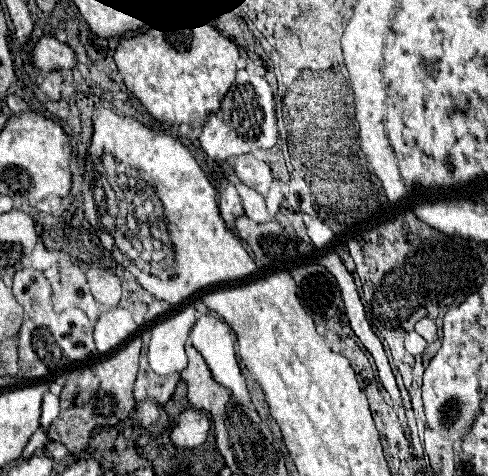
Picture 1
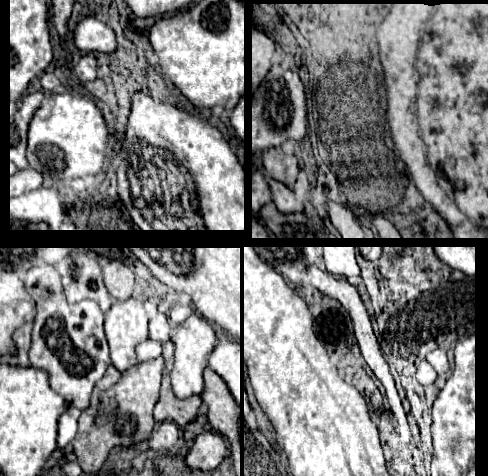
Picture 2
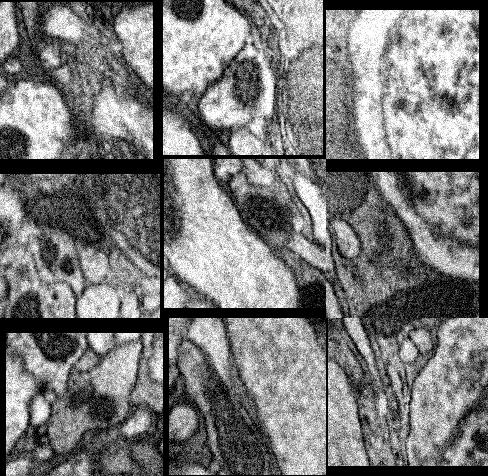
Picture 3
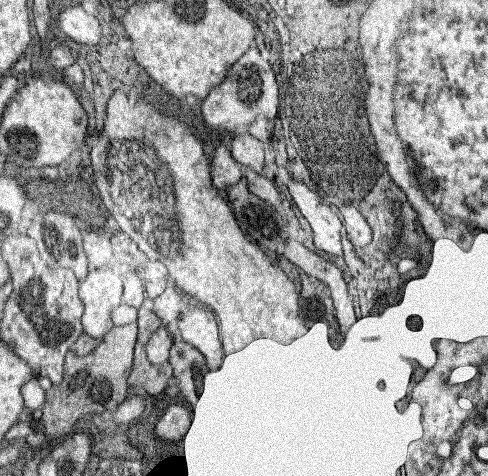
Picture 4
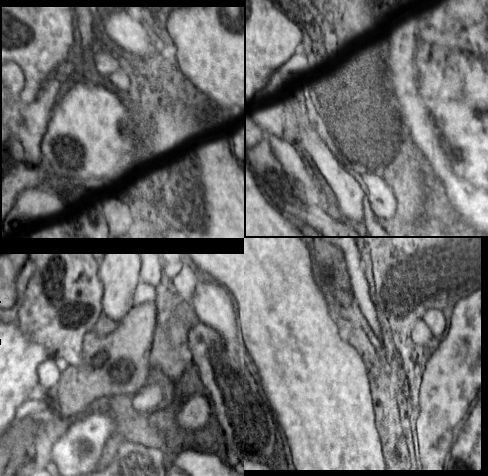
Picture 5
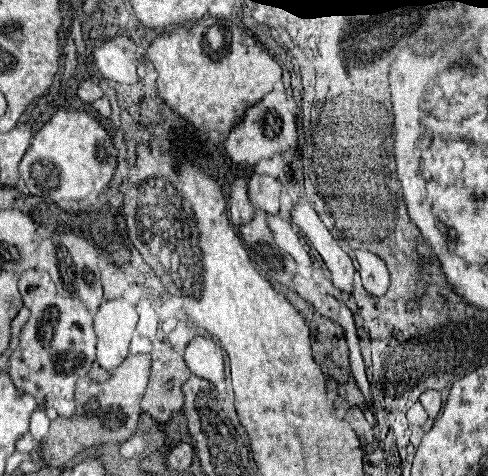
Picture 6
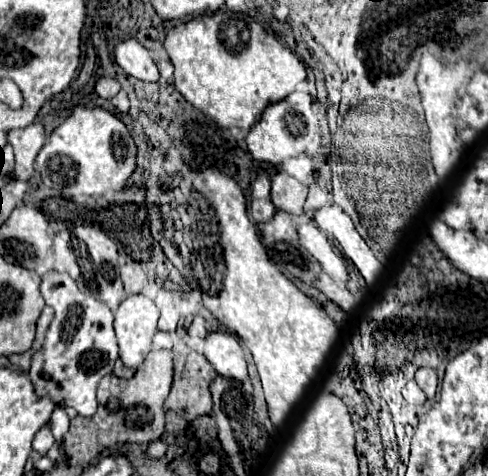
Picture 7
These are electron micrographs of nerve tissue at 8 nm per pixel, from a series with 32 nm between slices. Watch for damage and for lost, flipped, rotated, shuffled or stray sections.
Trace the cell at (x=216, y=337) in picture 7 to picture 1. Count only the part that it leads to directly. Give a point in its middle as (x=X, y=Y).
(x=212, y=336)

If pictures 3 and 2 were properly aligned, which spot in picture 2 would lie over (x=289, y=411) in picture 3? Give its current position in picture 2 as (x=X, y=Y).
(x=306, y=432)

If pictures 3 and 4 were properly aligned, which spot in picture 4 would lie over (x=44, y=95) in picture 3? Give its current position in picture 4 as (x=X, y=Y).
(x=54, y=93)

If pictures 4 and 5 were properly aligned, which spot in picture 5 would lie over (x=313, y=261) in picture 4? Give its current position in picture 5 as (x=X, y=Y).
(x=336, y=229)

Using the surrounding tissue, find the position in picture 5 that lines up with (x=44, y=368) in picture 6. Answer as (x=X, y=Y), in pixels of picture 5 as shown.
(x=53, y=321)

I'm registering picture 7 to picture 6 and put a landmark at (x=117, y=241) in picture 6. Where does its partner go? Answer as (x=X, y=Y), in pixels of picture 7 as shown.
(x=134, y=236)

